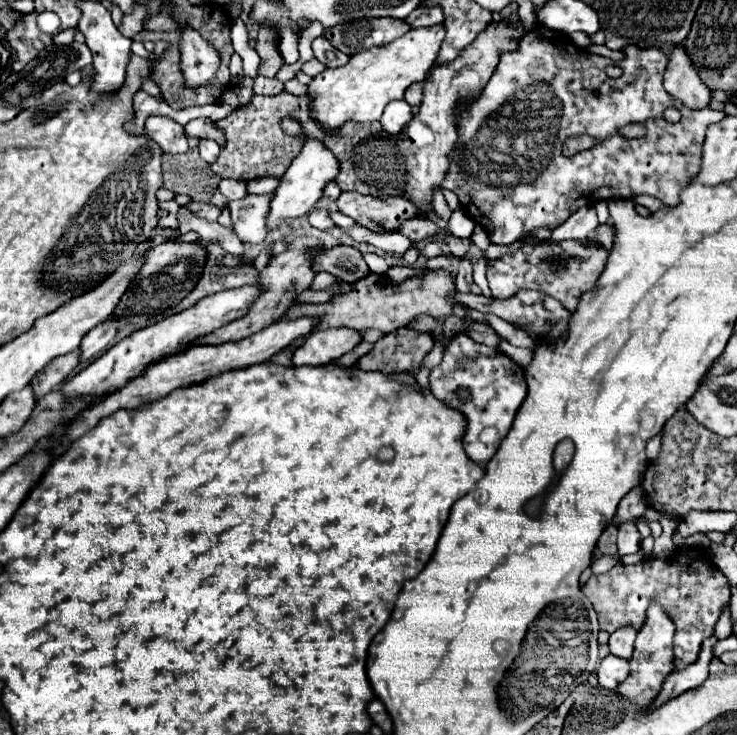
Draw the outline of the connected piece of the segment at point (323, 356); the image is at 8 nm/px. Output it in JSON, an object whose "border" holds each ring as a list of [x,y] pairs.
{"border":[[[325,329],[309,335],[309,339],[295,349],[291,365],[327,365],[329,361],[351,351],[361,341],[361,335],[355,329]]]}

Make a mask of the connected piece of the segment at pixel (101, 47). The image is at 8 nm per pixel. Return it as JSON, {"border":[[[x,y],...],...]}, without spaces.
{"border":[[[81,3],[79,7],[83,11],[83,17],[77,27],[85,35],[87,47],[93,53],[91,91],[97,95],[113,95],[125,85],[125,79],[127,79],[127,65],[131,59],[131,39],[119,33],[119,29],[111,21],[111,13],[101,3]]]}

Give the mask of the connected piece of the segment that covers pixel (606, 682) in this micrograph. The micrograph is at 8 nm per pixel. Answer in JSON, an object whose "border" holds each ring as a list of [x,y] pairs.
{"border":[[[607,655],[599,667],[597,667],[597,677],[599,677],[599,685],[605,689],[617,689],[629,675],[629,661]]]}

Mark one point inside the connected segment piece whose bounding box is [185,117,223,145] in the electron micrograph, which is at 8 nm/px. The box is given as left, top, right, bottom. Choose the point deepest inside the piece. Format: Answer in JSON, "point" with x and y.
{"point":[200,127]}

